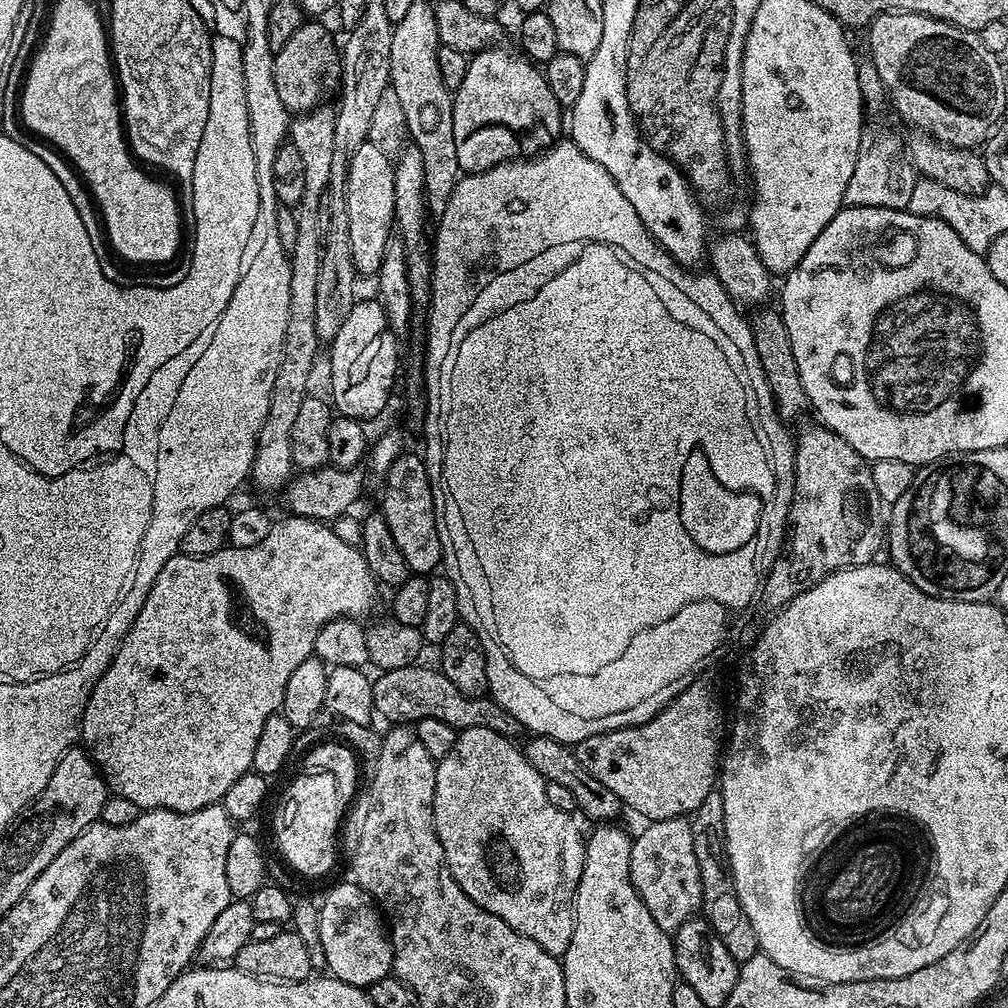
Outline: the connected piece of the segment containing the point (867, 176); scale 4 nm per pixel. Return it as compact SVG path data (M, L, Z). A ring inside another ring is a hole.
M876 132L860 145L854 174L850 174L850 182L846 186L845 205L853 208L907 209L917 179L918 173L908 156L905 141L899 140L892 132Z

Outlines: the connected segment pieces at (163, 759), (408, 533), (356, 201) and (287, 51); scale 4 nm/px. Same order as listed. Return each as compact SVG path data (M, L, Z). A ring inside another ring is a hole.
M291 514L285 517L285 520L277 519L273 523L270 534L266 534L258 546L225 546L209 556L172 556L170 562L158 570L158 578L154 578L154 586L150 586L150 594L146 594L146 602L142 602L142 610L138 618L134 618L134 626L130 626L124 635L120 649L114 654L114 662L110 662L102 678L98 678L86 702L86 710L80 719L80 740L84 751L100 769L100 775L109 789L115 795L130 798L130 802L137 804L141 810L168 808L172 812L193 812L211 804L220 804L226 790L230 790L230 786L234 786L242 774L252 771L254 745L262 734L262 726L266 718L281 711L290 674L294 674L294 670L306 662L306 658L314 655L314 638L318 638L318 630L322 630L326 622L337 618L364 618L376 604L378 581L372 575L370 566L366 566L366 558L359 547L344 542L323 520Z
M411 450L405 451L390 466L390 470L383 473L384 480L384 508L382 515L386 518L386 526L390 526L390 535L398 550L402 550L402 558L406 558L406 566L412 574L432 574L441 567L444 555L442 542L436 533L436 515L434 514L434 494L430 494L430 478L426 478L426 464L419 455Z
M365 143L350 159L346 182L346 205L350 216L350 247L353 264L361 277L375 277L389 240L394 236L394 164L378 146Z
M324 22L300 23L282 50L274 53L274 87L289 114L303 114L321 107L324 95L340 83L341 49L332 41L327 26L320 23Z

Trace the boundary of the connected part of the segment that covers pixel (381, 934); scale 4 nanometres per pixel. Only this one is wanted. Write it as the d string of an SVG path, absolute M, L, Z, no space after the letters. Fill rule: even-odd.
M349 882L349 884L336 884L328 893L324 896L324 904L319 905L320 909L320 933L322 934L322 950L326 950L326 962L328 963L327 971L331 975L335 976L337 980L346 982L347 984L353 984L355 988L363 988L365 990L371 988L374 982L378 982L382 978L386 978L392 972L392 937L389 929L386 927L385 917L382 915L379 907L374 903L371 896L355 882Z

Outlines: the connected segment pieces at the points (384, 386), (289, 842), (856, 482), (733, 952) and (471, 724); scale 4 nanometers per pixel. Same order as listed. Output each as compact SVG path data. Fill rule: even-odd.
M357 299L346 314L345 321L334 334L330 345L332 351L332 396L330 404L339 415L368 422L388 404L392 387L398 384L398 360L396 364L398 337L388 327L388 319L379 299Z
M307 770L301 773L285 786L276 804L272 832L285 862L294 871L304 876L324 876L336 864L336 835L340 832L340 815L345 805L330 774Z
M813 423L813 428L808 428L804 433L795 437L796 444L796 481L794 482L794 492L792 505L789 506L789 514L787 519L786 535L783 537L782 544L784 549L780 552L780 557L773 562L768 568L768 577L763 577L762 587L759 589L759 599L764 599L764 604L771 610L779 610L784 605L789 604L794 598L798 598L798 594L802 594L806 590L810 590L820 580L824 580L831 572L837 572L843 568L854 568L863 564L871 564L877 559L876 551L881 551L882 545L886 540L886 512L882 507L878 498L878 490L874 487L874 474L872 473L869 461L858 454L858 450L854 450L854 446L850 446L850 442L846 442L846 438L842 438L834 430L824 427L823 424Z
M713 790L702 798L702 806L698 806L691 817L692 833L694 834L694 858L698 858L698 874L702 874L702 905L703 919L708 921L708 925L722 938L722 946L730 950L730 958L734 958L736 963L745 964L750 958L754 958L760 952L760 943L754 934L754 926L750 926L750 918L746 918L746 910L742 910L742 902L738 898L735 886L732 885L730 869L726 863L726 853L721 833L717 830L724 827L724 815L722 814L722 794L718 790Z
M420 665L381 671L379 677L372 680L372 706L379 717L381 715L396 724L414 724L422 718L432 717L457 730L482 727L511 740L523 735L521 723L492 697L464 697L440 669Z

